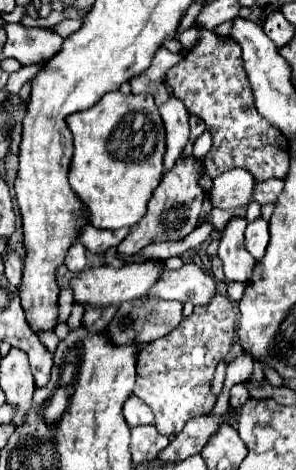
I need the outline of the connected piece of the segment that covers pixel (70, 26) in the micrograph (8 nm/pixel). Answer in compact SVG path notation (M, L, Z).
M64 19L64 21L60 21L58 25L54 25L54 31L56 31L58 35L62 35L62 37L68 37L70 33L78 31L80 25L82 25L82 21L78 21L78 19Z

